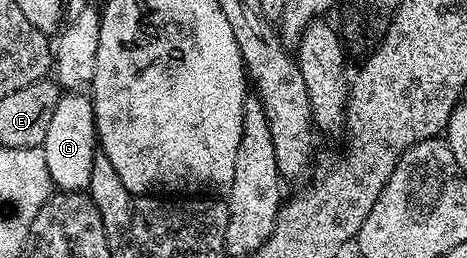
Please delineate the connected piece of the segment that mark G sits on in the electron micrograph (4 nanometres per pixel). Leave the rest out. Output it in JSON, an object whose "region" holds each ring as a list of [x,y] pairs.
{"region":[[[82,91],[63,92],[56,103],[52,123],[48,123],[48,135],[44,135],[44,143],[40,147],[44,163],[48,163],[51,186],[64,193],[89,190],[97,145],[98,128],[94,125],[93,100]]]}

